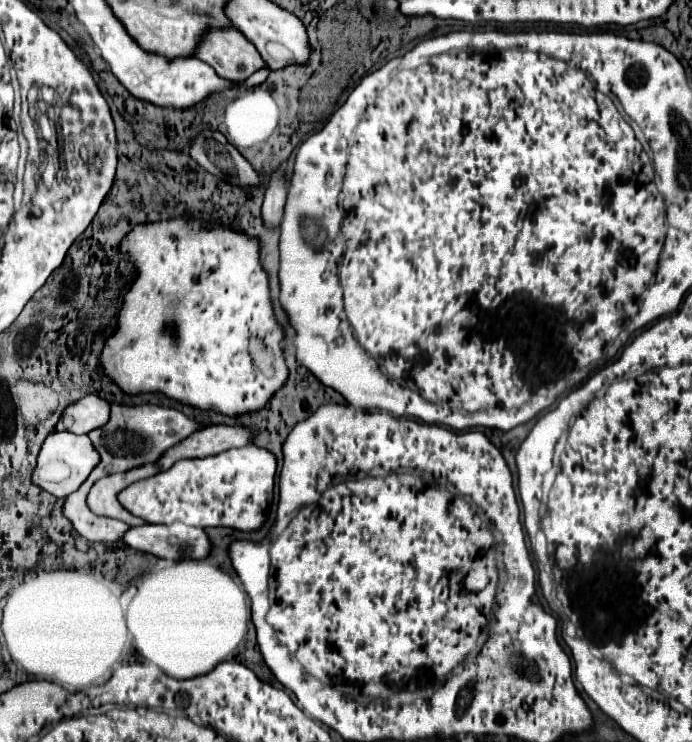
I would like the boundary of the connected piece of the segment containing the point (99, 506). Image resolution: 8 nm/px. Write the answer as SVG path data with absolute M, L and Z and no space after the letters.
M162 457L158 463L144 463L140 467L134 467L132 471L124 471L124 473L116 473L116 475L108 475L100 481L96 481L88 493L88 509L96 515L104 515L104 517L112 517L112 519L120 519L124 523L128 523L130 527L134 525L144 525L146 521L140 517L134 517L132 513L128 513L116 499L116 495L128 487L130 483L156 475L162 469L168 469L172 463L168 461L168 457Z

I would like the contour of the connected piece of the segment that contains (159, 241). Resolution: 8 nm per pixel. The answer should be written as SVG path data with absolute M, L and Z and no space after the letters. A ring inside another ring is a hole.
M188 219L140 223L129 231L116 230L115 226L110 229L120 239L120 253L134 265L136 279L124 295L116 335L104 347L104 375L116 379L116 385L128 395L156 391L194 409L212 409L228 417L264 409L268 399L288 381L290 369L282 351L282 325L274 315L270 285L266 281L268 271L260 263L260 239L228 231L224 223L208 227L208 223L188 223ZM254 339L266 345L266 361L254 357L250 349Z

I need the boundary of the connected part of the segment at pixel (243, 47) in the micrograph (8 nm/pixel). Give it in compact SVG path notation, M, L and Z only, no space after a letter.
M224 27L224 31L208 31L204 43L196 47L194 57L212 65L212 69L228 81L244 81L266 65L256 47L232 27Z

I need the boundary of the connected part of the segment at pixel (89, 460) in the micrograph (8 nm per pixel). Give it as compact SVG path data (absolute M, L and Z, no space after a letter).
M54 431L44 439L36 469L32 473L32 483L52 493L54 497L66 497L86 481L86 477L98 465L98 461L100 461L100 455L92 447L88 435L74 435L70 431L62 431L62 433Z

